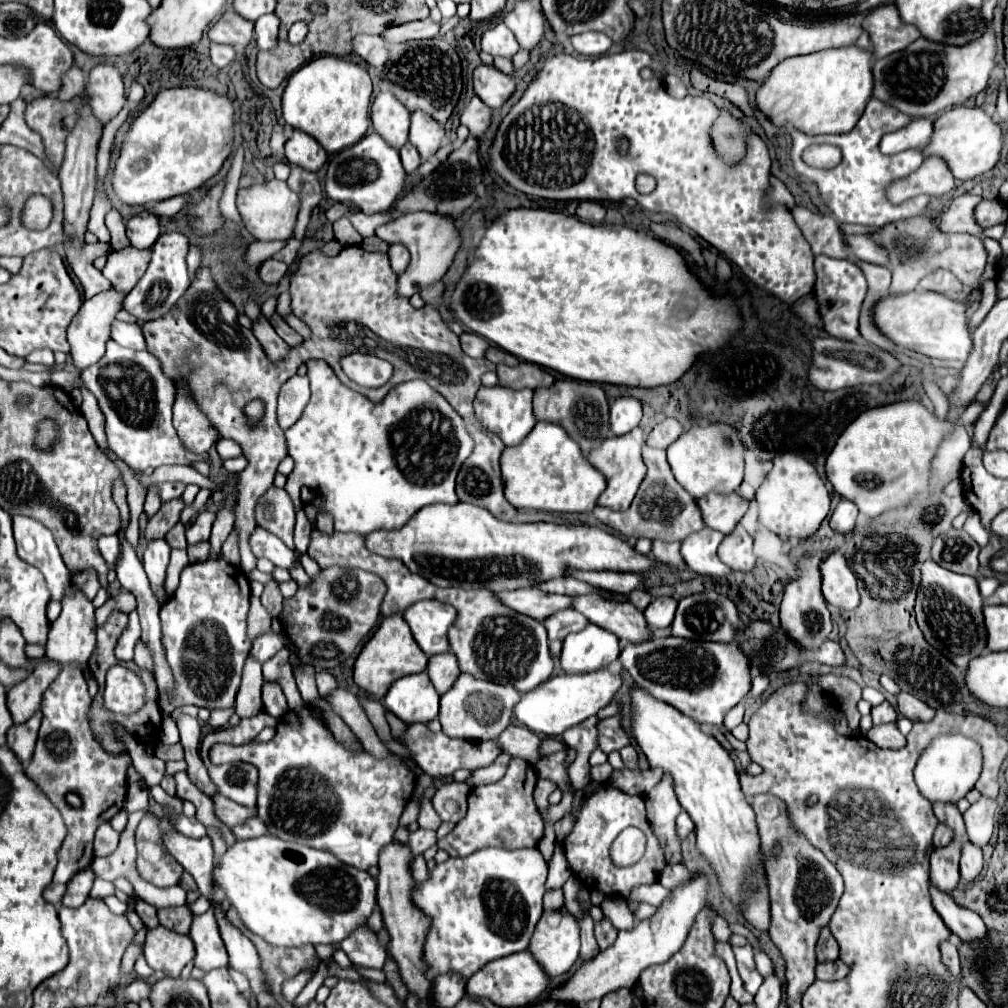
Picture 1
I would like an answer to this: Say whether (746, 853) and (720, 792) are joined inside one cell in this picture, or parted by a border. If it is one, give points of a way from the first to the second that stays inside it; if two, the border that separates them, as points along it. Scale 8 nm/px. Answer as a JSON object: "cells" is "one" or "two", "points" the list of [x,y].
{"cells":"one","points":[[740,851],[716,816]]}

